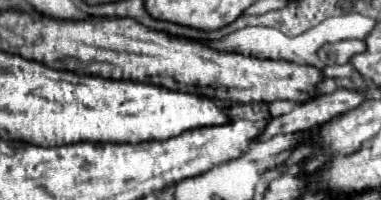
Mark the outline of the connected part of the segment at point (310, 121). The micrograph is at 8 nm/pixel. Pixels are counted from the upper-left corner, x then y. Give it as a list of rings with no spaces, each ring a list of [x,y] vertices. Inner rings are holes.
[[[337,89],[331,95],[313,97],[305,103],[299,103],[291,113],[273,117],[267,123],[267,127],[265,127],[265,131],[261,133],[259,139],[267,141],[267,139],[271,139],[275,135],[281,135],[281,133],[297,133],[297,131],[313,129],[315,125],[327,123],[327,121],[355,109],[363,101],[365,101],[363,93],[347,91],[347,89]]]

